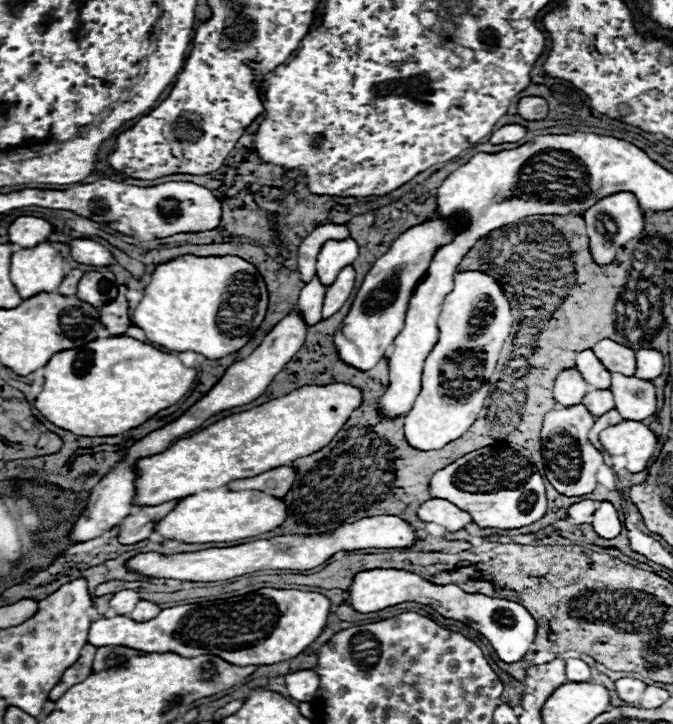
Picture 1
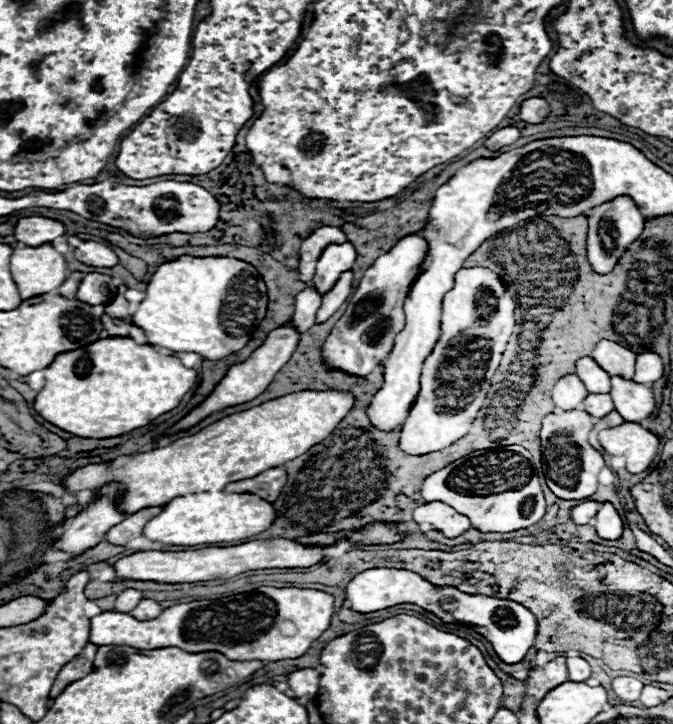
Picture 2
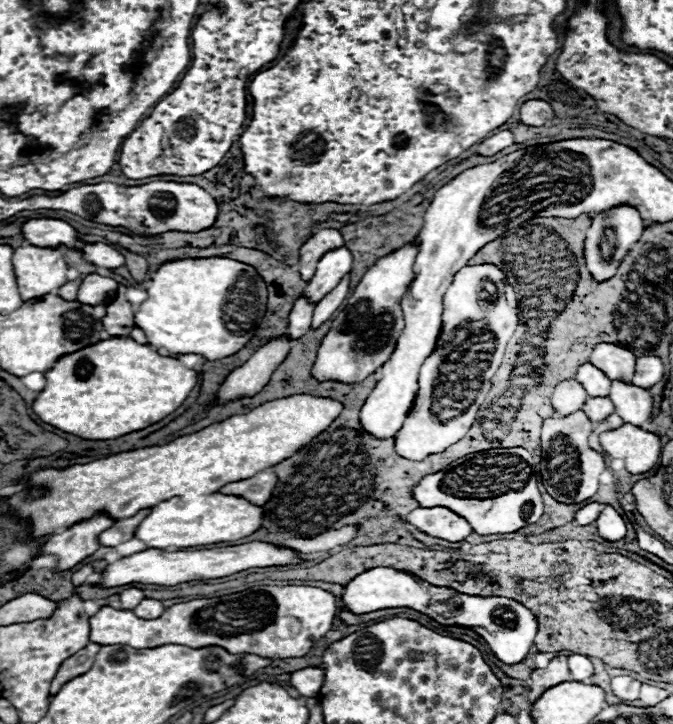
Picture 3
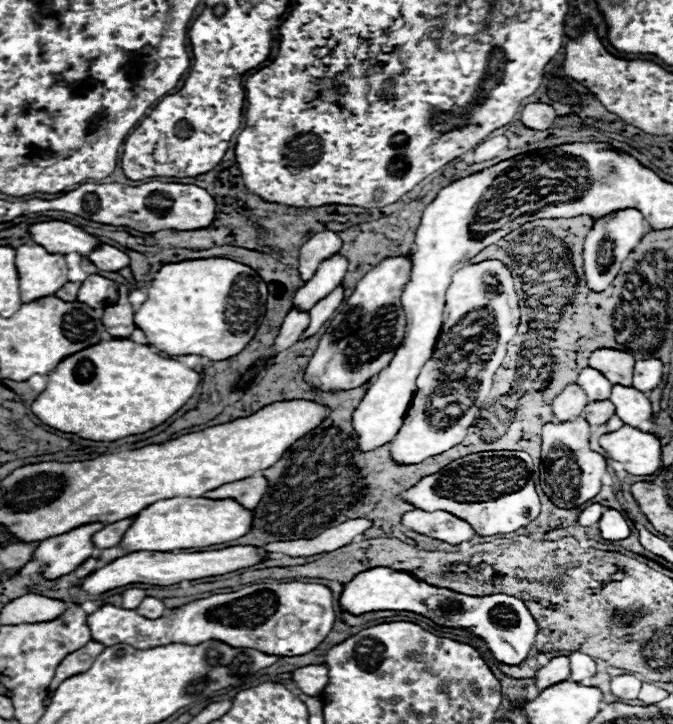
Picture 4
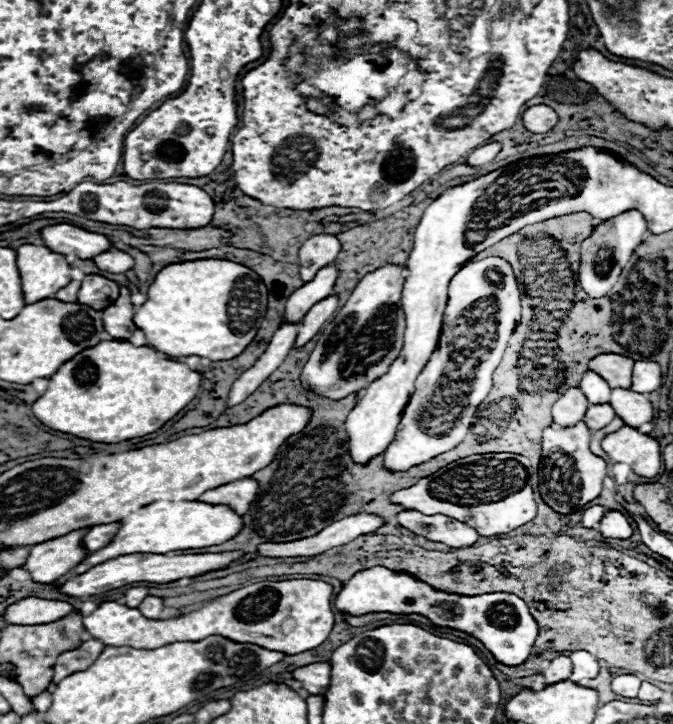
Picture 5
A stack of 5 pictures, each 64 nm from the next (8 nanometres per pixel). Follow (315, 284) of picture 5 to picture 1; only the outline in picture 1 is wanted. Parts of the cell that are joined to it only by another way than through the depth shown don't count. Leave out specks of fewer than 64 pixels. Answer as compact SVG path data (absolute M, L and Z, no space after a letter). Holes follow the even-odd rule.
M352 238L346 240L328 240L320 248L318 264L316 264L316 276L324 286L332 286L332 280L336 280L340 268L346 268L358 258L358 244Z

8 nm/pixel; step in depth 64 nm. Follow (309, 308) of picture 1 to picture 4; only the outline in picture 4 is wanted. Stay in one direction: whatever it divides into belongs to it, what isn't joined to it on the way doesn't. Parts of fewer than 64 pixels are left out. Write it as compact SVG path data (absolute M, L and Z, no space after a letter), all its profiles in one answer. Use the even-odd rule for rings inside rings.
M296 310L288 312L274 344L270 346L270 352L264 356L264 370L272 368L272 364L276 364L276 360L278 360L278 356L284 354L284 350L288 350L292 344L296 344L300 340L308 322L310 322L308 312L296 312Z

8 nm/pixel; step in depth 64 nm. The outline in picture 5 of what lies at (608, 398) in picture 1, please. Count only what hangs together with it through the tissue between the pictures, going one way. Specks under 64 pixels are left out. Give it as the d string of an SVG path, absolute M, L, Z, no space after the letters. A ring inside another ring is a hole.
M594 404L594 406L588 408L588 412L584 416L584 422L594 432L594 430L600 430L600 428L608 426L614 416L616 414L614 414L614 408L610 404Z

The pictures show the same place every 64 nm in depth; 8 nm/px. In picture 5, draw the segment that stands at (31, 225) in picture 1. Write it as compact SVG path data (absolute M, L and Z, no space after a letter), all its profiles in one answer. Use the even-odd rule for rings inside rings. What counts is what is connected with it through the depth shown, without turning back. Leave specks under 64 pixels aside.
M70 224L46 226L42 230L42 238L50 250L60 252L64 256L76 252L78 258L82 260L92 260L94 256L98 256L98 252L106 252L108 248L112 248L108 236L98 232L88 232Z

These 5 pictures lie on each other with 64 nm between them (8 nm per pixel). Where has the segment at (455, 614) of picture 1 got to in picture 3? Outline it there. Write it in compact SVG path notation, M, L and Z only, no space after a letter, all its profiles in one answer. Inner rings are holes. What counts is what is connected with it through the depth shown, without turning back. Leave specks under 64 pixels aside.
M372 568L358 574L350 584L344 586L342 594L344 606L352 614L368 614L384 608L412 608L430 616L432 620L444 626L468 626L474 628L490 646L494 656L498 656L504 664L518 664L526 658L530 646L534 644L538 622L534 614L520 602L504 596L468 596L460 594L452 588L432 586L414 574L400 572L394 568Z

